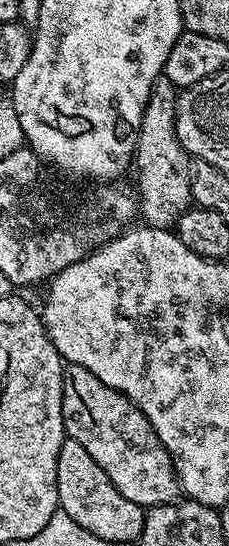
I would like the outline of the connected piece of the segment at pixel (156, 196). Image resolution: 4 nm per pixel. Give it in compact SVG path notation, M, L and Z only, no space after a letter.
M160 75L151 89L143 122L135 138L133 169L139 172L137 190L138 212L153 229L171 229L179 216L192 204L192 158L181 147L175 130L175 99L177 90L168 77Z

